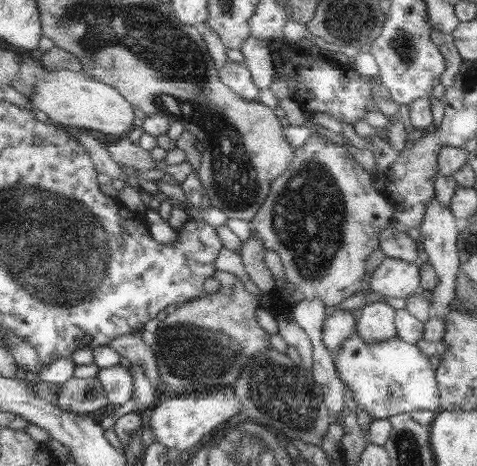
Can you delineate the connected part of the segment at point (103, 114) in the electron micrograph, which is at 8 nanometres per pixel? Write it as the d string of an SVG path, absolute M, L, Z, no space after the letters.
M50 71L35 85L35 94L30 94L32 106L49 117L49 121L59 126L91 129L106 135L119 136L134 130L136 106L109 84L88 76L85 72Z

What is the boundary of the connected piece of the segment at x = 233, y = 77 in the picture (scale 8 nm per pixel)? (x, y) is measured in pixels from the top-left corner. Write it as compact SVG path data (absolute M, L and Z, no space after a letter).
M228 59L227 62L223 64L223 68L219 68L217 72L222 84L231 89L232 92L238 94L239 97L251 101L259 97L260 89L253 83L251 73L249 73L243 63L230 61Z

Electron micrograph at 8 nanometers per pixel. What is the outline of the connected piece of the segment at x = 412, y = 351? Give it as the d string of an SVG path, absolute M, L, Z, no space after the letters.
M353 330L341 347L335 349L332 359L336 376L347 386L351 400L372 419L388 419L403 412L435 411L437 408L437 382L428 357L397 334L385 341L365 343Z

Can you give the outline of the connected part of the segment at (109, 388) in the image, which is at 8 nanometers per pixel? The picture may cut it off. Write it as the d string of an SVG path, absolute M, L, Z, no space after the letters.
M115 366L102 369L97 378L103 381L107 398L116 406L129 402L135 392L135 379L133 379L132 368Z

